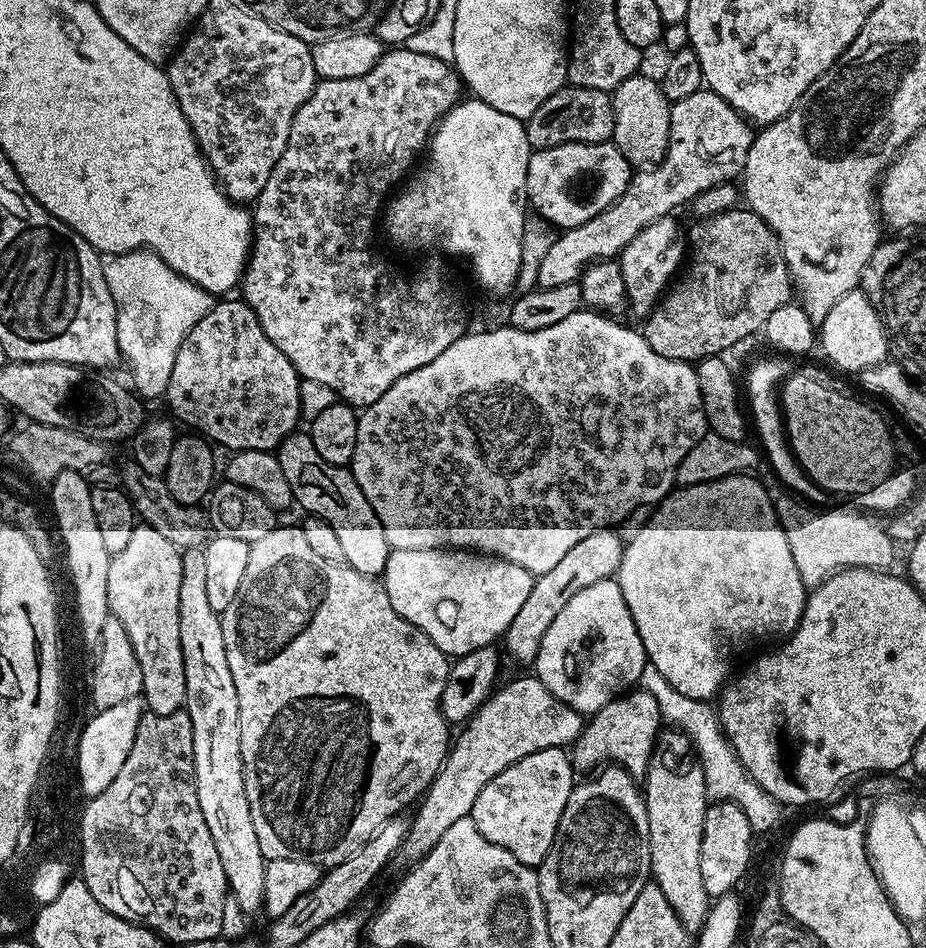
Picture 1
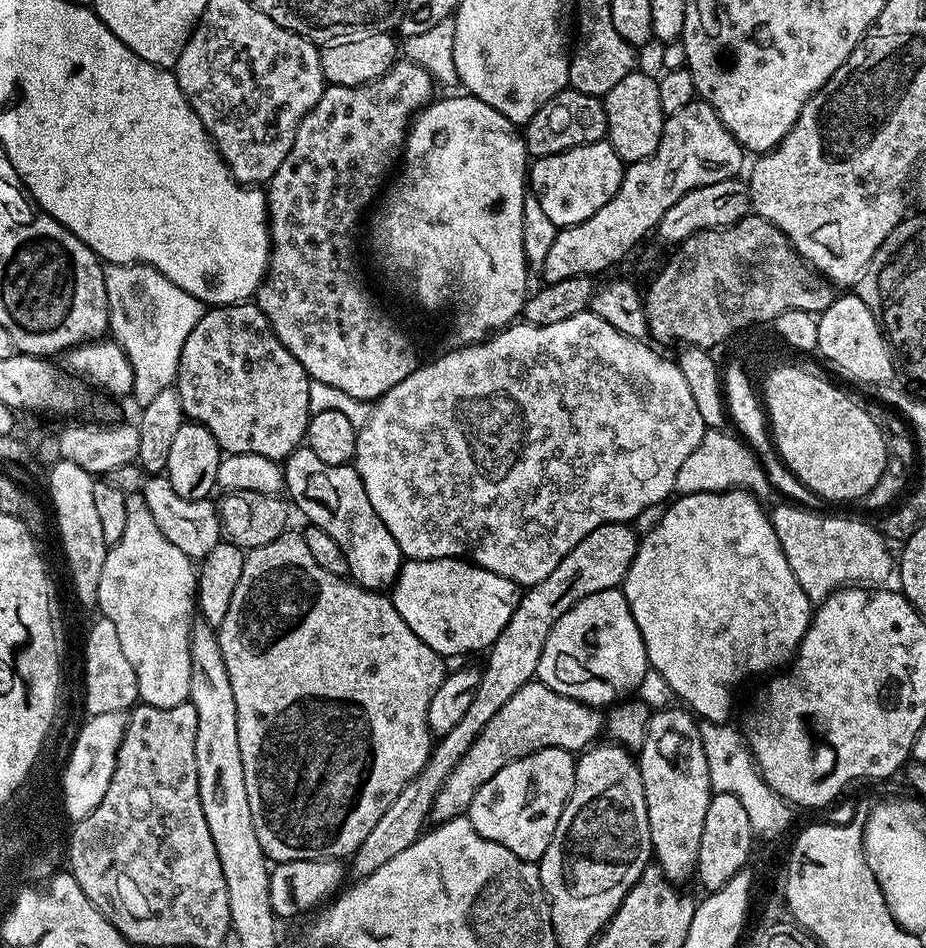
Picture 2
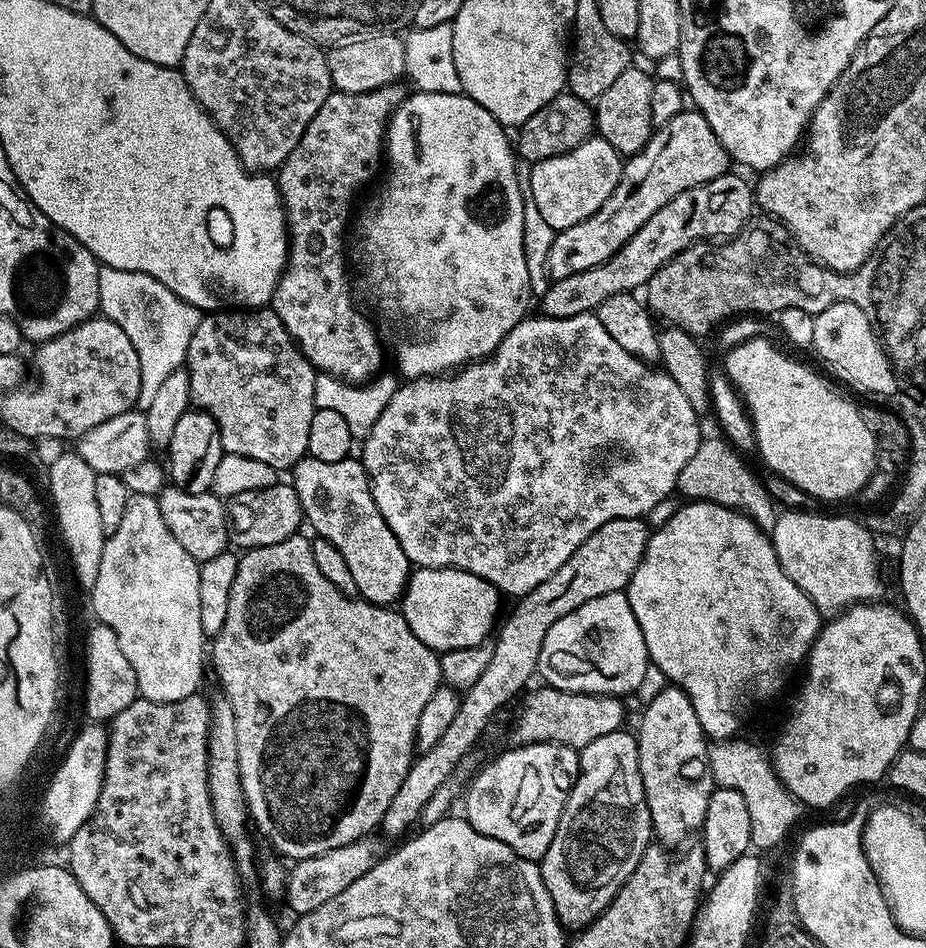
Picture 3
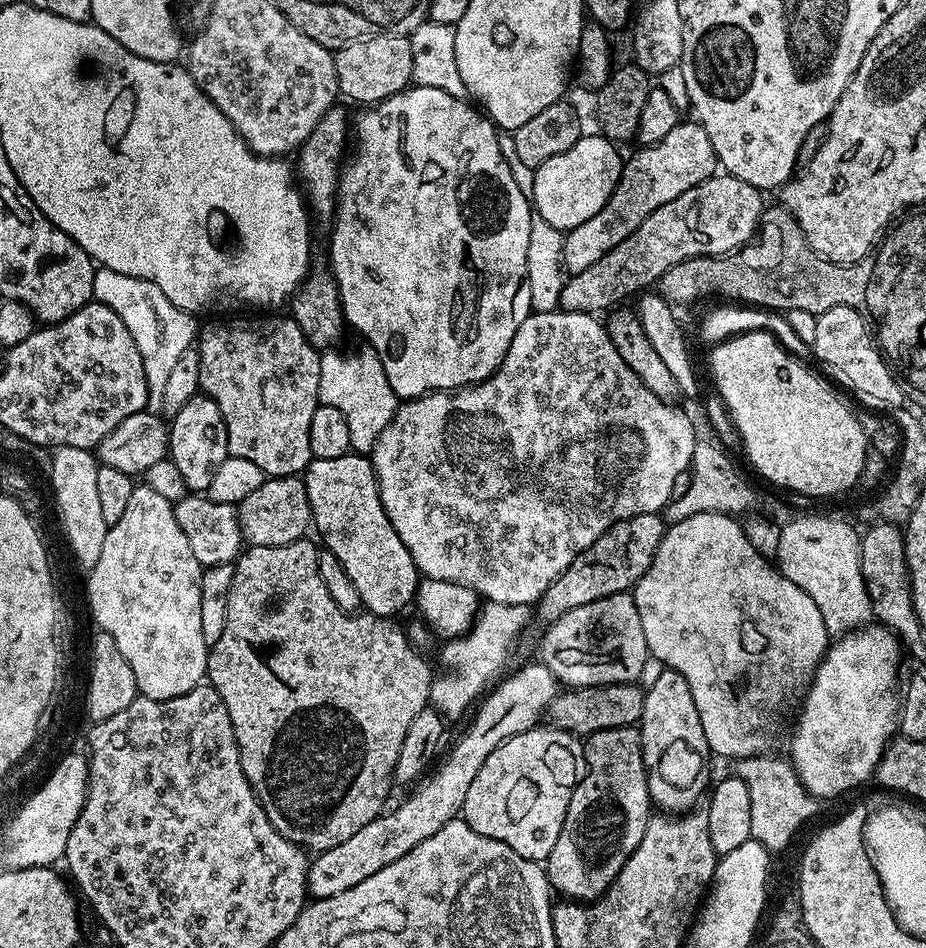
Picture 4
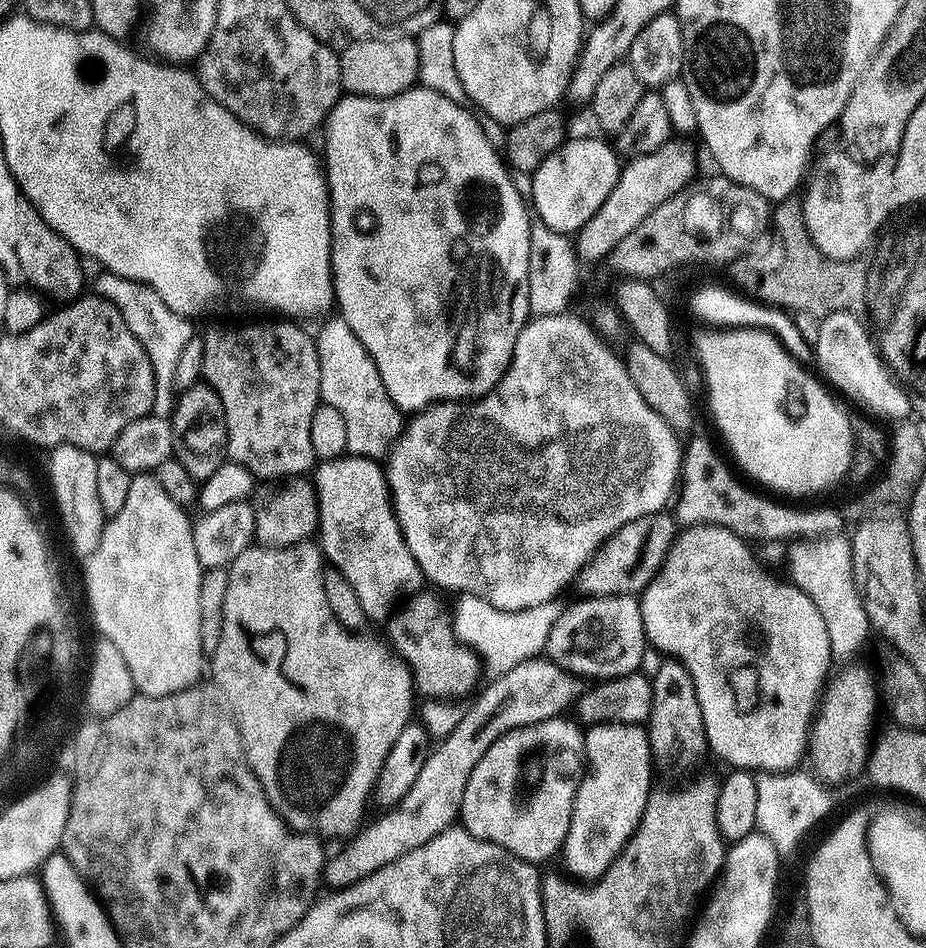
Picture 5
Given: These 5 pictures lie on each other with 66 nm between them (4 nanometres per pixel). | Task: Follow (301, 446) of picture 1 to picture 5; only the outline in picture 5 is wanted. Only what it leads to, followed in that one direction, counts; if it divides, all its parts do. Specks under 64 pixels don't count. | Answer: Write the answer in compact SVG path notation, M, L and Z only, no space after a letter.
M345 454L336 460L319 461L314 483L320 519L318 547L325 561L354 586L369 621L387 621L398 602L416 595L426 581L396 521L385 469L364 456Z

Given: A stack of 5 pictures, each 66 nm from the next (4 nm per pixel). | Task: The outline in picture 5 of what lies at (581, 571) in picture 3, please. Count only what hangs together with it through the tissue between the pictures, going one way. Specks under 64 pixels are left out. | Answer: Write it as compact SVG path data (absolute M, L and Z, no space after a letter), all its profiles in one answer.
M661 510L654 514L646 514L642 518L634 518L634 522L626 522L626 526L618 529L599 550L588 559L588 563L576 575L574 588L580 591L581 597L589 596L636 596L644 591L645 586L655 578L658 570L664 565L666 554L672 543L676 541L678 521L671 511Z

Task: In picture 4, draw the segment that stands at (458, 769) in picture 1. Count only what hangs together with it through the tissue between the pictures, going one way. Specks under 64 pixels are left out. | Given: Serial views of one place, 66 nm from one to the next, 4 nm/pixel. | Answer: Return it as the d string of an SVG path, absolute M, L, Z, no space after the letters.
M599 684L589 688L577 688L575 690L561 691L554 698L554 702L548 708L546 720L551 727L560 728L563 732L571 732L577 738L593 736L598 730L607 728L631 728L639 725L642 718L642 702L644 701L645 689L631 684Z

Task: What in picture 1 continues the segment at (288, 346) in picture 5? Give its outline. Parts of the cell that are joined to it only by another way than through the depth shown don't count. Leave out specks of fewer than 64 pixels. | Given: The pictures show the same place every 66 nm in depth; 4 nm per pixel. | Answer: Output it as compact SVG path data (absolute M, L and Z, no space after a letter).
M232 298L213 303L206 318L202 318L202 322L198 322L198 326L194 326L194 330L186 334L182 346L178 346L178 358L174 358L166 401L172 407L171 415L181 425L196 424L211 416L220 416L220 440L228 450L272 452L279 449L280 443L290 433L297 431L299 424L296 423L301 423L301 378L294 370L290 358L286 358L286 354L282 354L282 350L278 350L278 346L274 346L270 338L266 338L266 330L262 330L254 310L250 310L243 299L228 299Z

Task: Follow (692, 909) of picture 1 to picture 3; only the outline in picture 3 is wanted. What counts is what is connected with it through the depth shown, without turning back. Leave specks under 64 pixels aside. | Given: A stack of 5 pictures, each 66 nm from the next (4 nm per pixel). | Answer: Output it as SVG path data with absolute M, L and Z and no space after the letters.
M664 688L658 698L647 701L643 707L640 732L635 733L635 738L652 831L657 841L680 846L691 832L703 829L706 806L710 806L714 787L708 761L710 741L702 730L702 722L698 722L698 714L694 714L694 706L690 706L690 698L680 688Z

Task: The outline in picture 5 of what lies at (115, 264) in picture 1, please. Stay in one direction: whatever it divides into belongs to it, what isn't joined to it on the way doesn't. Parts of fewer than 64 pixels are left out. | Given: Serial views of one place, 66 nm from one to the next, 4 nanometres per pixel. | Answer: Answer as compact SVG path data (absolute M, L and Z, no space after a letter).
M107 270L99 274L101 276L96 280L95 295L108 300L116 307L118 314L122 314L134 338L142 342L150 358L150 366L154 366L154 406L151 415L171 417L174 407L174 369L186 342L190 342L190 338L194 335L193 321L170 310L170 306L166 306L166 302L162 302L162 298L158 298L158 294L150 286L137 280L122 278Z

